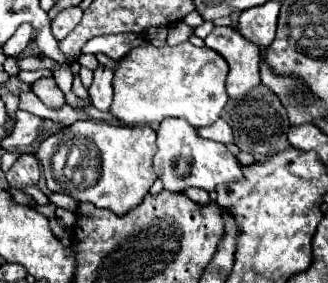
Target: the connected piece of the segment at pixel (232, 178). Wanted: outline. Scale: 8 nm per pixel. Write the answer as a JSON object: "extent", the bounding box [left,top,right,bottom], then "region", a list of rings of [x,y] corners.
{"extent":[154,118,244,194],"region":[[[164,118],[158,128],[158,152],[154,156],[154,170],[164,184],[164,190],[180,194],[186,188],[202,188],[212,192],[218,184],[242,182],[244,174],[234,154],[220,142],[200,138],[194,126],[178,118]]]}

